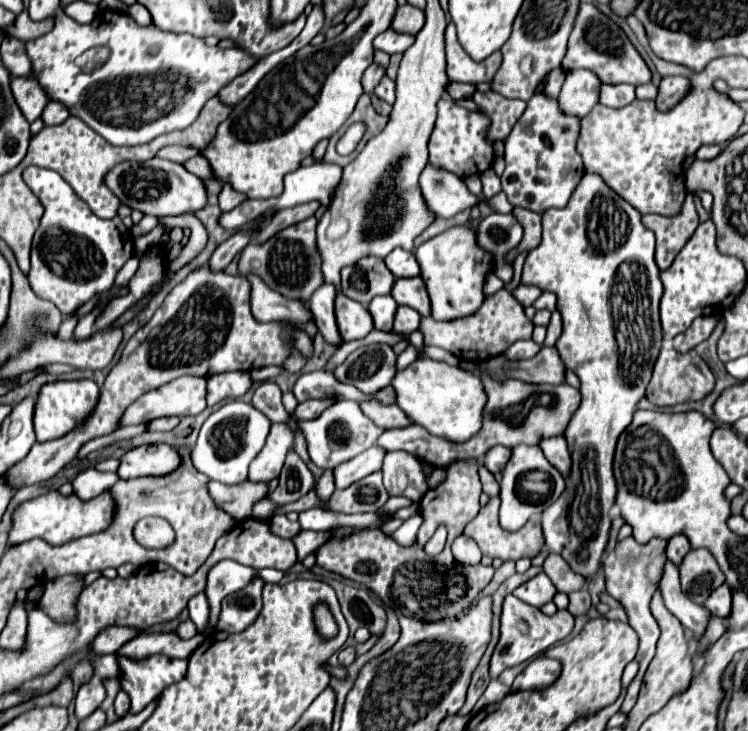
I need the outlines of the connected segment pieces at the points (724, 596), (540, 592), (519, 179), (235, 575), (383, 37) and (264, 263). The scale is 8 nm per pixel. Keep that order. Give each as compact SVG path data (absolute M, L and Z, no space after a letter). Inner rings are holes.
M724 584L724 588L716 588L710 594L710 600L706 600L706 608L720 618L728 618L732 614L732 594L728 584Z
M542 572L542 574L538 574L536 578L528 580L526 584L518 586L512 594L514 594L516 598L520 598L522 602L530 604L530 606L542 608L546 602L552 602L552 598L554 598L554 594L556 594L556 588L554 588L554 584L550 582L550 578Z
M540 92L528 100L528 106L510 136L506 138L506 170L502 174L502 190L512 206L522 206L534 212L548 208L564 208L584 176L584 162L576 150L580 136L580 118L564 114L558 98Z
M238 562L218 564L216 568L212 568L208 574L208 584L206 584L206 596L210 600L210 610L212 610L210 626L216 628L216 620L218 620L216 612L220 610L222 598L246 588L254 578L260 578L262 582L268 582L268 584L278 584L282 580L282 576L284 576L284 572L280 572L280 570L272 570L272 568L256 570L256 568L242 566Z
M388 28L386 32L382 32L376 40L374 40L374 48L384 50L388 54L396 54L396 52L404 52L414 44L414 36L406 36L404 33L394 32L392 28Z
M306 218L290 228L284 228L282 232L274 234L270 240L264 244L250 242L242 252L238 260L238 274L240 276L250 276L256 274L260 276L274 292L292 298L292 300L302 300L308 302L312 294L324 284L324 274L322 274L322 256L316 246L316 224L318 218Z

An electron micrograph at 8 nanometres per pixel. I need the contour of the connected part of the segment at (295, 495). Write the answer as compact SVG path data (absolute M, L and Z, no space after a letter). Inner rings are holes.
M290 450L284 462L284 468L278 478L278 488L268 496L276 504L290 504L306 496L316 484L314 474L304 464L304 460L296 454L296 450Z

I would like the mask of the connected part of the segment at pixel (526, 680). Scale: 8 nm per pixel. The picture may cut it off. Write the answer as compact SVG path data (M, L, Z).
M536 656L522 674L512 684L512 692L518 690L532 690L532 688L544 688L552 684L560 674L560 662L548 656Z

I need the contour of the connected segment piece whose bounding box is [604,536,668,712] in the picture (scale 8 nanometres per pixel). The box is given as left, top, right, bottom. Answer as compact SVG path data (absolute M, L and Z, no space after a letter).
M630 536L630 538L618 542L616 548L606 556L606 562L604 562L606 592L624 606L630 626L640 636L640 648L638 648L638 656L636 656L636 660L640 662L640 670L638 670L636 678L628 686L626 700L624 700L624 704L620 708L622 712L630 712L632 706L636 704L640 684L642 684L642 678L646 674L646 668L652 662L654 654L656 654L656 644L658 644L658 638L660 638L660 626L658 626L656 618L650 612L650 600L652 600L652 594L658 588L658 582L662 578L662 570L664 570L666 560L668 558L666 558L666 542L664 540L650 540L650 544L642 546L642 544L636 544L636 540Z

